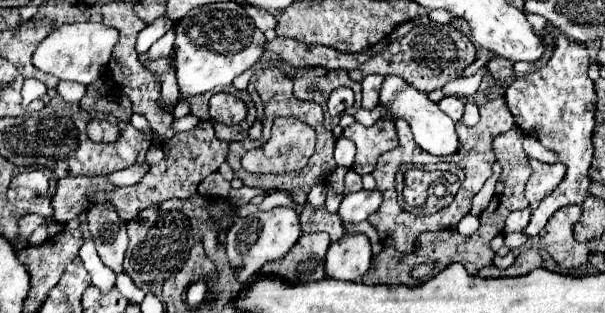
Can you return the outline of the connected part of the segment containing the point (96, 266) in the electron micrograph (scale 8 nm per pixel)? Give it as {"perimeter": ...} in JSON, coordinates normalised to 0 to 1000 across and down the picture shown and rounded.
{"perimeter":[[[142,770],[139,789],[132,796],[132,827],[139,834],[139,853],[149,866],[149,885],[152,885],[152,911],[165,923],[165,936],[182,936],[182,923],[188,917],[192,891],[188,891],[188,866],[179,859],[162,808],[155,802],[155,776],[152,770]]]}

